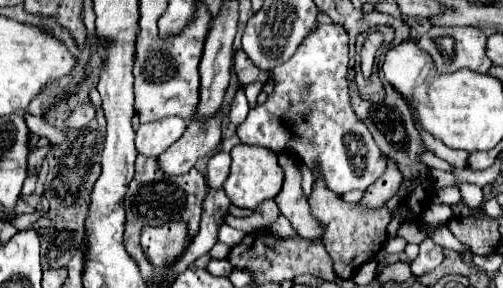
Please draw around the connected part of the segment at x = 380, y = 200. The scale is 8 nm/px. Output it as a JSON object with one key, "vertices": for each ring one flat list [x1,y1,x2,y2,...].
{"vertices":[[386,160,388,166,386,166,386,172,382,174,382,178,378,178,364,194,364,198,360,200,362,206,368,206,368,208,380,208,388,202,390,196,396,194,400,182,402,182,402,174,398,172,398,166,394,166,394,160]]}

